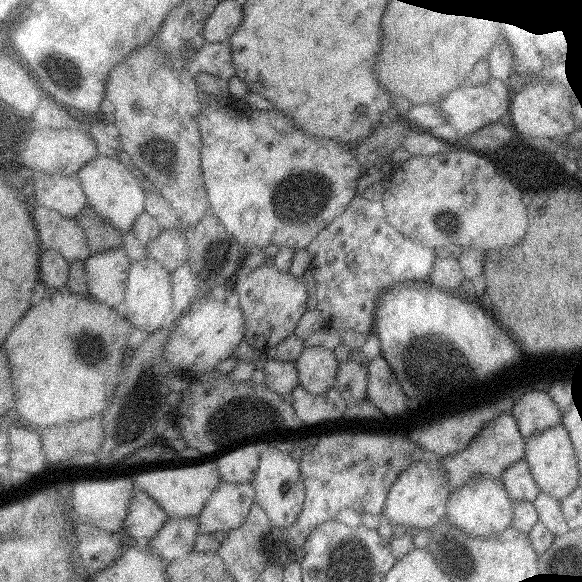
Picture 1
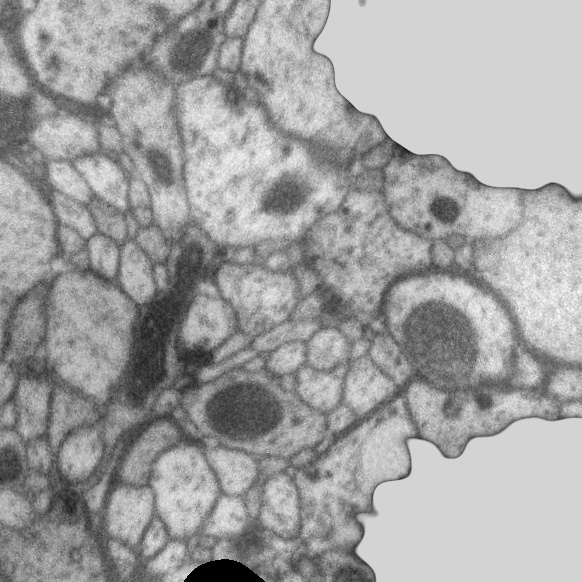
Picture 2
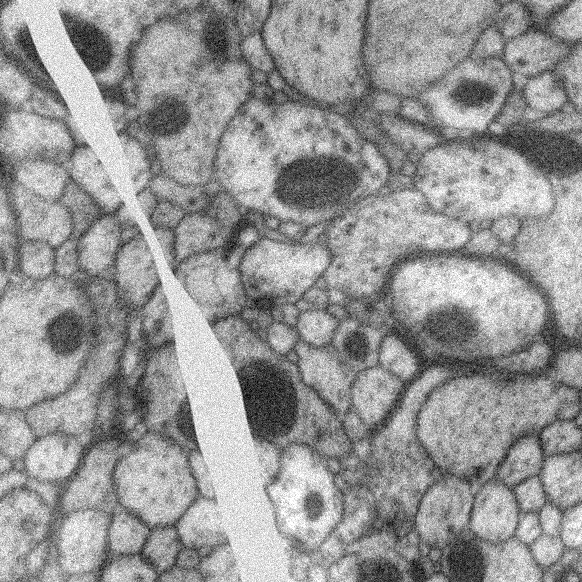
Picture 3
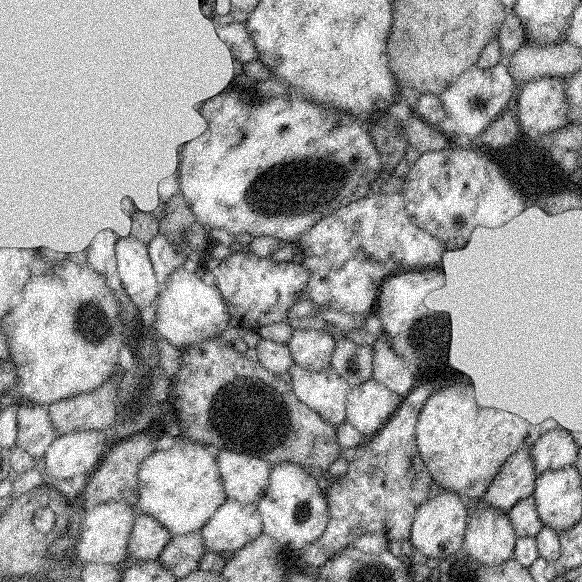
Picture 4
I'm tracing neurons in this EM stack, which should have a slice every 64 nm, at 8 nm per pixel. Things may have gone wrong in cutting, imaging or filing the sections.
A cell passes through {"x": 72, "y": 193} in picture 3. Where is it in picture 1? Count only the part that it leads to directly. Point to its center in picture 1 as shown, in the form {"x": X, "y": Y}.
{"x": 104, "y": 237}

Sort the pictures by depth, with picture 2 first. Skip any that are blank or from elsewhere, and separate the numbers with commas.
2, 1, 4, 3

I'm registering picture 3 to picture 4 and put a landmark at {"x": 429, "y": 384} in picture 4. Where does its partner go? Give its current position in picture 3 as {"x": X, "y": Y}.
{"x": 435, "y": 372}

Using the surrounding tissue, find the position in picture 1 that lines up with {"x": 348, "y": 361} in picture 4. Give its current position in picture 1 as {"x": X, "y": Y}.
{"x": 347, "y": 381}

